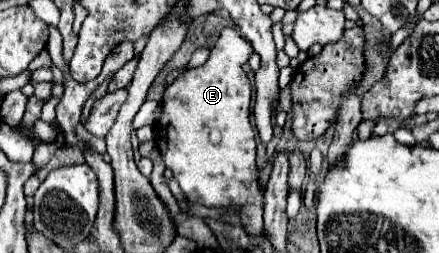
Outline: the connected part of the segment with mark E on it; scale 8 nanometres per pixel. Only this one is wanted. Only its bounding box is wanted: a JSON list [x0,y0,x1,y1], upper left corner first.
[154,27,264,237]

